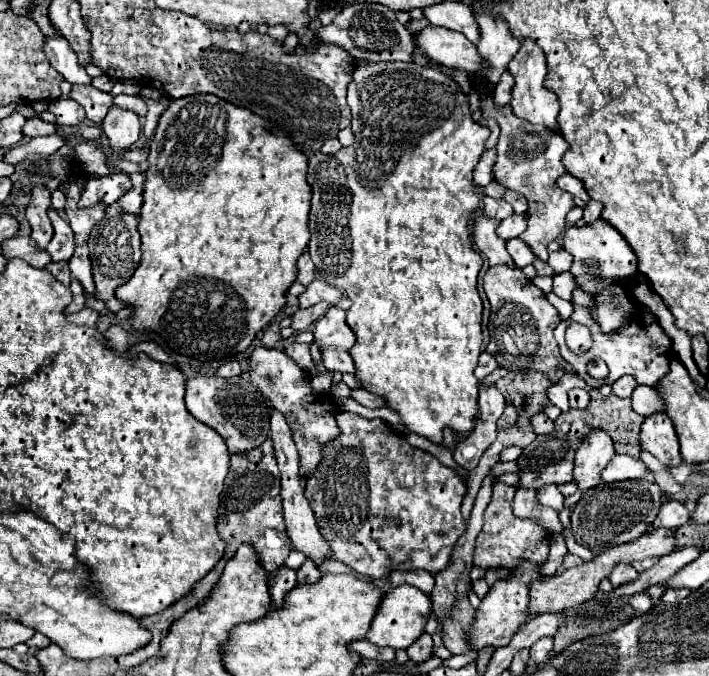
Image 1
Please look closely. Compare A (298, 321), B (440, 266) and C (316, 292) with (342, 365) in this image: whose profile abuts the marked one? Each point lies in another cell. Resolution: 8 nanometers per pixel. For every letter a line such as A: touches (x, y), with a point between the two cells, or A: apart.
A: apart
B: touches (353, 361)
C: apart

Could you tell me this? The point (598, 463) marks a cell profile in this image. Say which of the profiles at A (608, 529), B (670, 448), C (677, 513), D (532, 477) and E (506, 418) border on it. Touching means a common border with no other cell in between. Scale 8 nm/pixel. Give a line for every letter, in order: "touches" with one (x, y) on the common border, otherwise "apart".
A: touches (592, 488)
B: apart
C: apart
D: touches (584, 438)
E: apart

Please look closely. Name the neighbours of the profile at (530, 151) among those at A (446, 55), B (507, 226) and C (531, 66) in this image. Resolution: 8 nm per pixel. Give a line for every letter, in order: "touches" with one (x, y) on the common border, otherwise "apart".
A: apart
B: touches (526, 225)
C: touches (528, 120)

